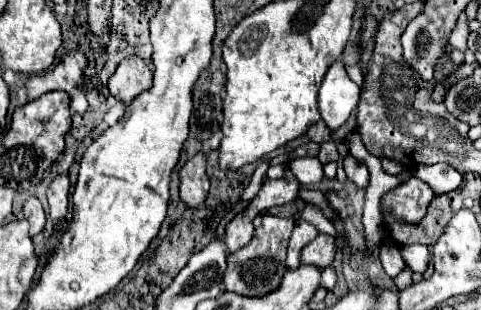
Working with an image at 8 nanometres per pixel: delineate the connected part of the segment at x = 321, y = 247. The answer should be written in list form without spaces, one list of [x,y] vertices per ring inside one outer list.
[[[319,234],[313,242],[309,242],[303,248],[301,262],[317,266],[317,268],[327,268],[327,266],[331,266],[333,258],[335,258],[335,252],[337,252],[335,238],[327,236],[327,234]]]

